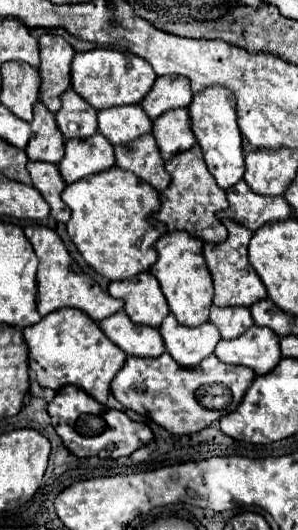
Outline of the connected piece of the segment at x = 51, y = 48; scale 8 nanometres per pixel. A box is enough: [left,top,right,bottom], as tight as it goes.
[39,33,75,113]

